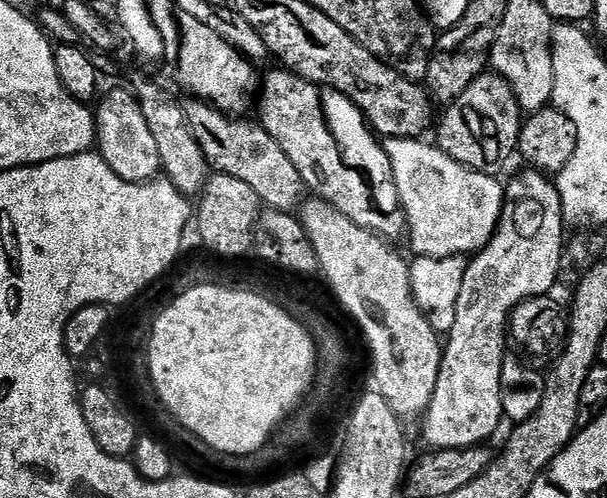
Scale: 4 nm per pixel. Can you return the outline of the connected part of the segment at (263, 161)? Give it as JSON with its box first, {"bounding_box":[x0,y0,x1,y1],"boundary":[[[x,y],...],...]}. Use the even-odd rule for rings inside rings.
{"bounding_box":[182,100,305,212],"boundary":[[[187,100],[182,103],[182,107],[189,132],[194,136],[195,143],[201,148],[208,167],[214,173],[237,176],[237,180],[249,184],[249,188],[257,192],[260,203],[266,209],[291,212],[300,205],[305,194],[301,176],[297,168],[293,168],[289,156],[281,152],[281,144],[277,144],[277,140],[273,140],[273,136],[269,136],[262,125],[254,121],[243,122],[247,120],[239,116],[222,114],[208,102]]]}

